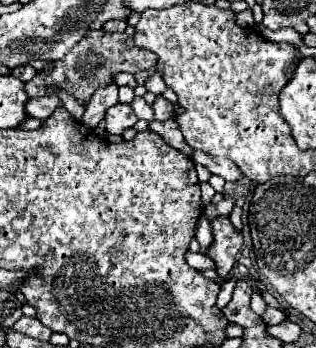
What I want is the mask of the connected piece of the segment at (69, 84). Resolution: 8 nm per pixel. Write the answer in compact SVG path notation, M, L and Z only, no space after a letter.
M94 30L94 34L88 34L86 38L82 38L82 42L78 42L78 46L74 46L74 50L70 54L66 54L66 58L54 62L52 70L46 70L46 72L50 72L50 76L46 76L46 78L38 76L38 78L26 82L24 90L30 98L36 98L36 96L44 96L44 86L46 88L58 86L58 88L64 88L66 92L70 92L72 96L76 96L78 102L82 106L86 106L86 102L90 100L90 94L94 94L94 90L98 86L106 86L112 82L114 72L136 74L140 70L152 68L154 64L156 64L156 54L134 46L134 42L128 34L124 34L124 32L106 34L102 30Z

